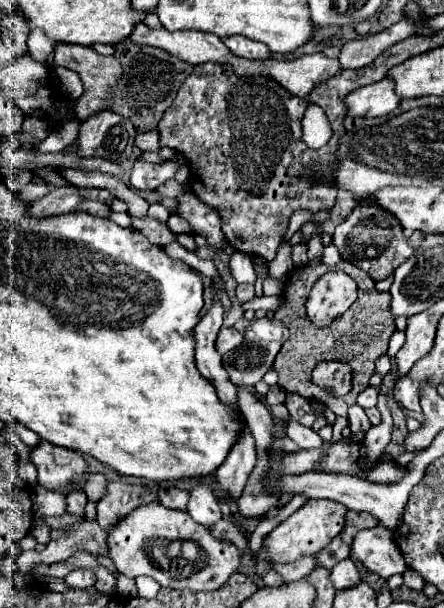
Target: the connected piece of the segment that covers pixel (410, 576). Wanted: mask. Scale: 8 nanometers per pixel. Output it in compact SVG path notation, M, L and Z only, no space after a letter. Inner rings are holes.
M408 568L402 576L404 576L404 584L406 584L408 588L412 588L412 590L422 590L424 580L422 580L422 576L420 576L418 572L414 572L414 570Z

